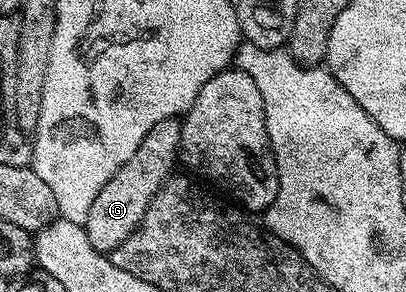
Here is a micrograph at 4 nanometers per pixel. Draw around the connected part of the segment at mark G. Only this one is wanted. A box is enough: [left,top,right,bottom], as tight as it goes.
[84,119,181,254]

